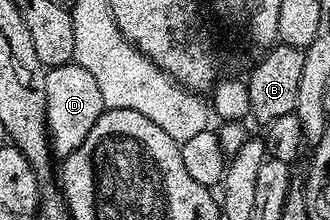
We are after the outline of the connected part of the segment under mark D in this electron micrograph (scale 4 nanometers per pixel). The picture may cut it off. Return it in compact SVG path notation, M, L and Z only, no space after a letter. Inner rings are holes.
M77 63L62 64L47 69L45 74L45 102L47 103L47 130L51 137L51 150L56 157L66 158L85 142L89 130L105 111L101 89L93 74Z

